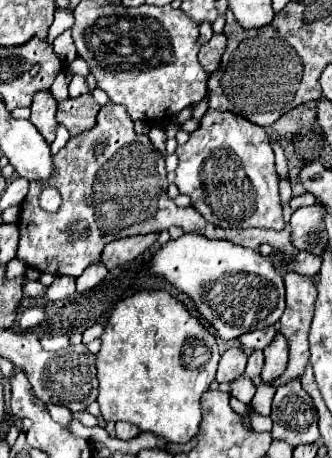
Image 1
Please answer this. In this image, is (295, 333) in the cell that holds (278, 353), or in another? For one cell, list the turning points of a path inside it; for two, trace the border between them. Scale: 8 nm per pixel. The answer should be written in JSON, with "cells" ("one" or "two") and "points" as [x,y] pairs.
{"cells":"two","points":[[274,385],[275,380],[278,380],[286,372],[287,364],[289,361],[288,342],[286,341],[284,335],[282,335],[282,333],[280,332]]}

